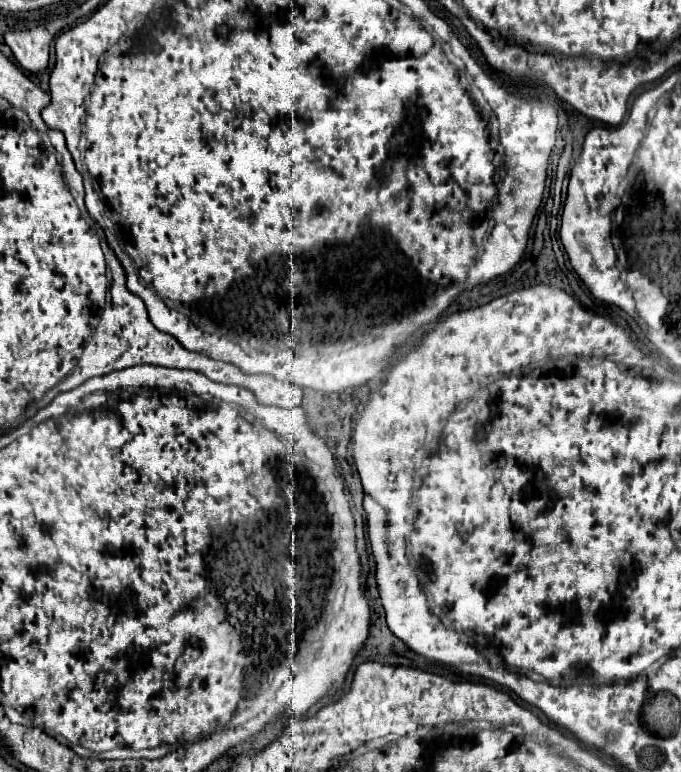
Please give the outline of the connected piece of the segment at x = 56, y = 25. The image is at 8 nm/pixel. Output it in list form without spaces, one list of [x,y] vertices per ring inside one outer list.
[[[72,16],[58,18],[46,26],[36,26],[32,30],[22,32],[6,32],[4,40],[12,48],[18,64],[28,72],[44,72],[48,68],[48,54],[50,54],[50,42],[54,36],[66,28],[72,26]]]

